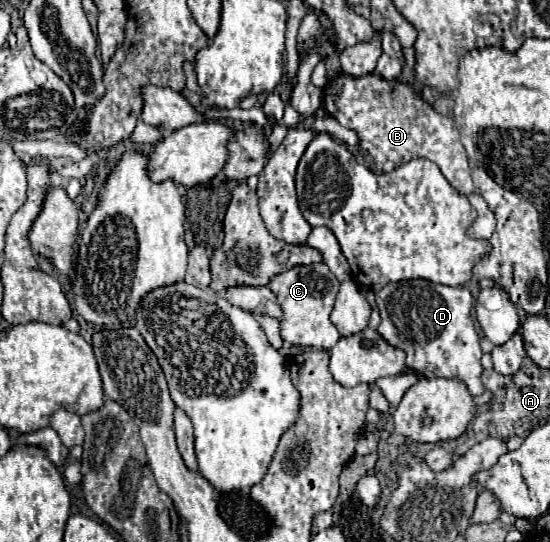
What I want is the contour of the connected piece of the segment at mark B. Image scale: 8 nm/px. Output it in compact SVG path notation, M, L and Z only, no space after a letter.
M339 74L325 86L323 92L325 110L345 128L351 128L361 138L361 148L367 150L377 170L389 172L413 158L427 158L435 162L443 176L461 194L471 194L475 190L465 148L459 140L459 130L451 118L437 114L425 100L421 100L411 86L399 80L385 80L375 74L353 78Z

